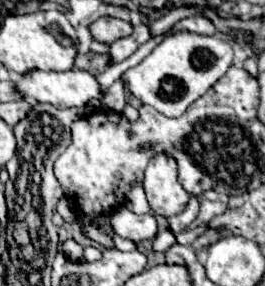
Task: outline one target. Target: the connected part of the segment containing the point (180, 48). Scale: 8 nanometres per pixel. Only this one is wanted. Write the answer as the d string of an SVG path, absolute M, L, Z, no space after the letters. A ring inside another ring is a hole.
M175 33L159 43L151 55L147 55L139 65L123 73L125 83L131 93L145 105L155 107L167 117L181 117L193 101L207 93L233 65L233 49L229 41L219 35L197 35L197 33Z

